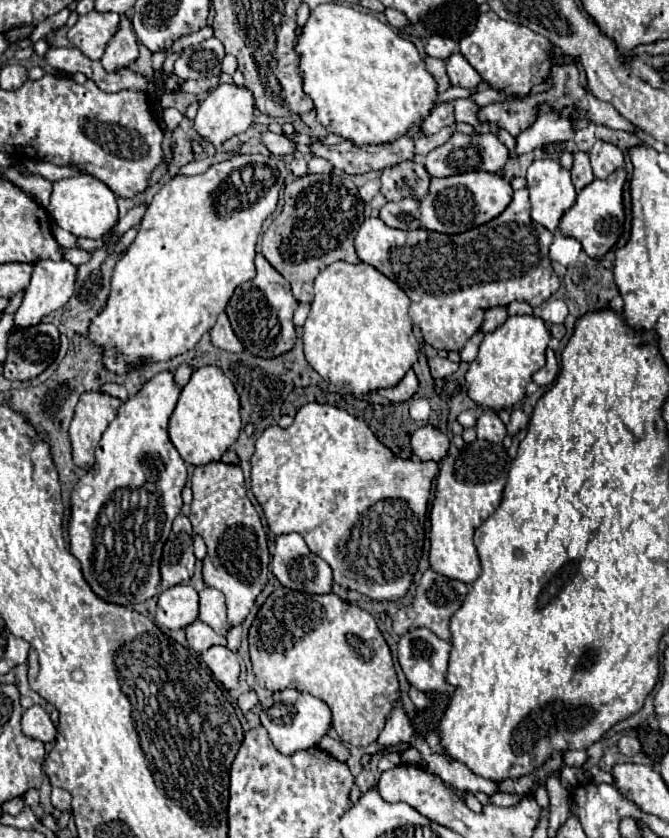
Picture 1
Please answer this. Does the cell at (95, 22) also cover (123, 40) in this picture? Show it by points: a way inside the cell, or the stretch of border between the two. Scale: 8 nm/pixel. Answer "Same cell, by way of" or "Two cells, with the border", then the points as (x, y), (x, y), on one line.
Two cells, with the border (100, 60), (103, 57), (103, 54), (105, 53), (107, 44), (113, 39), (114, 33), (117, 33), (117, 30), (119, 29), (122, 20), (122, 15)

